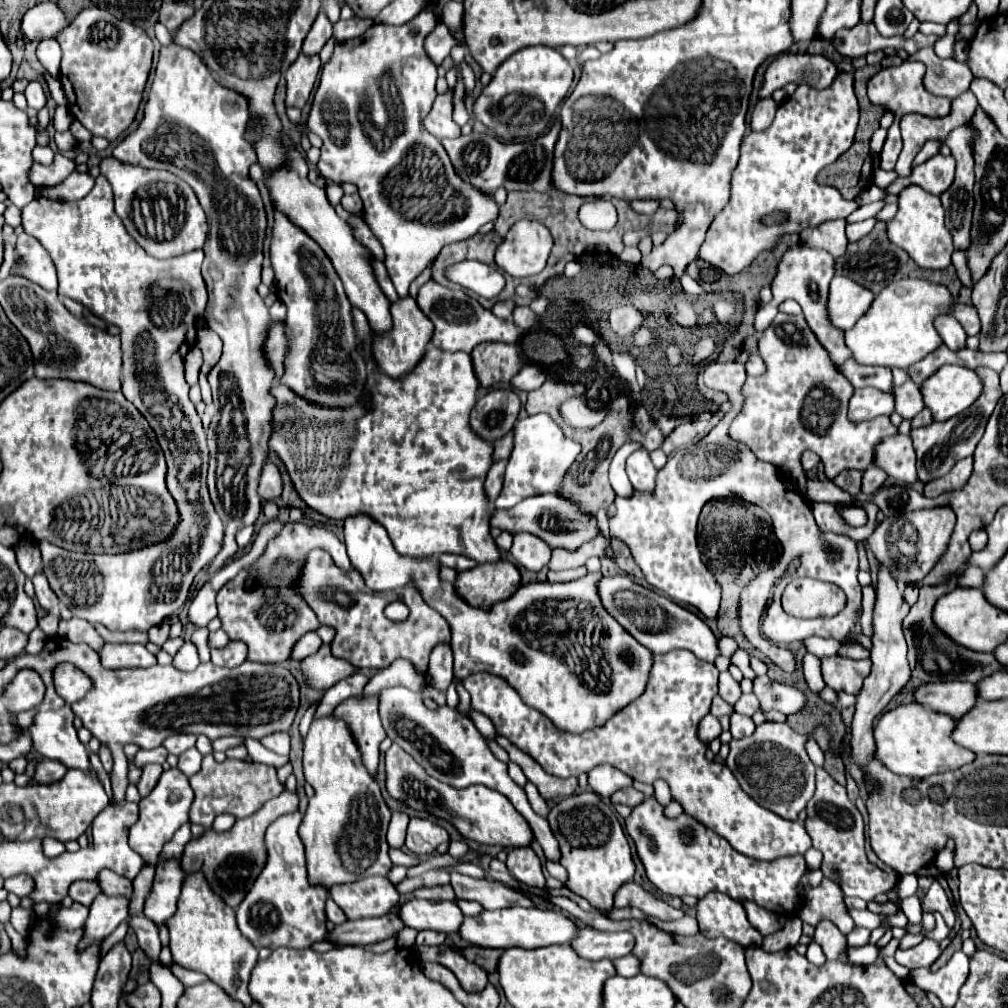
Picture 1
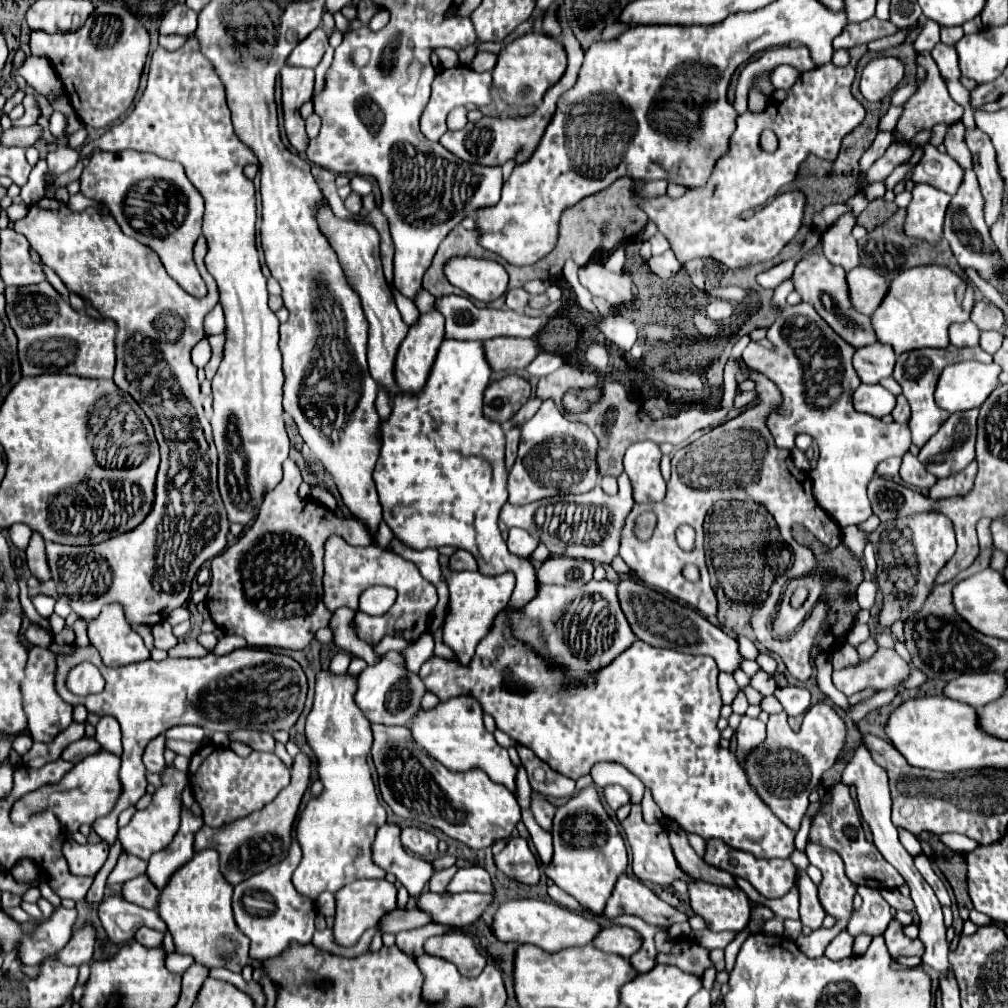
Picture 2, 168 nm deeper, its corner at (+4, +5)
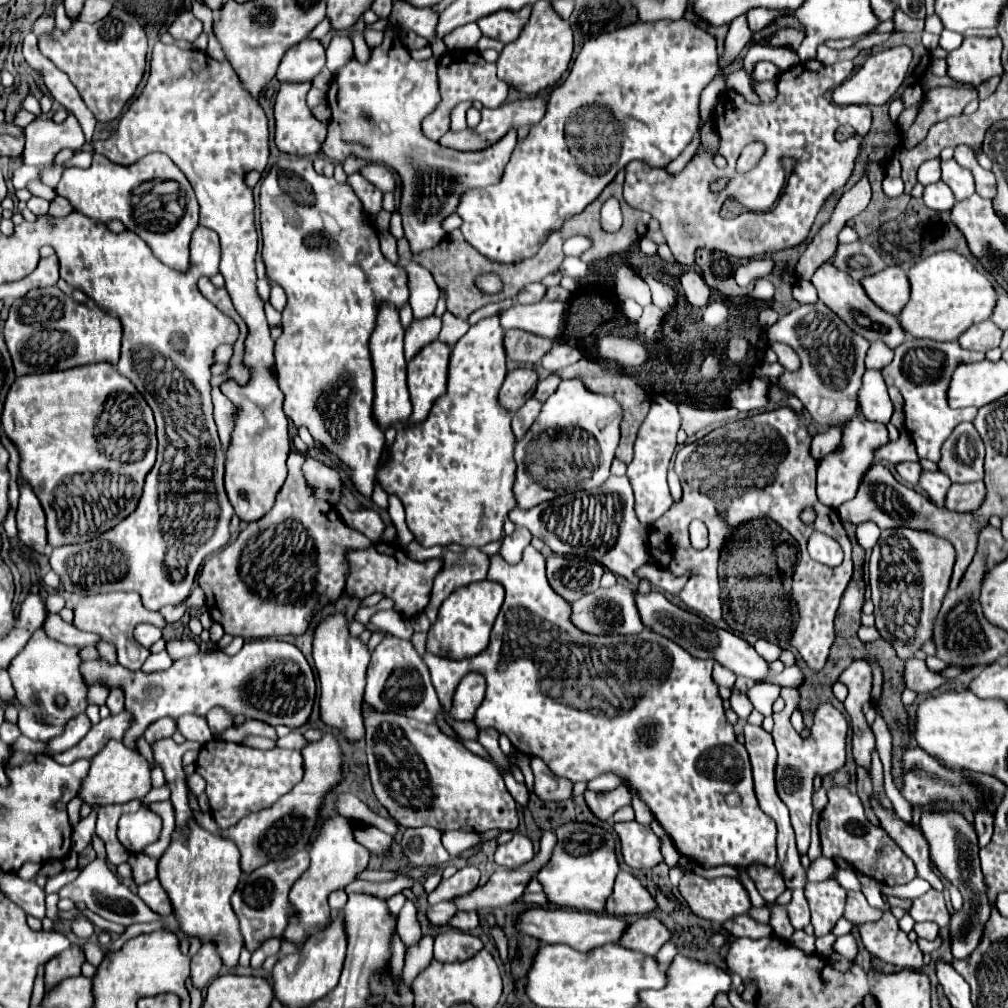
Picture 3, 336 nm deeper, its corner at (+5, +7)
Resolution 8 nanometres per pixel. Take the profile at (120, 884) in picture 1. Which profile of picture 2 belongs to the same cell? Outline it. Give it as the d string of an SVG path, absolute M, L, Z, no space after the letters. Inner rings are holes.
M142 874L138 878L132 878L128 882L122 884L122 898L126 898L128 902L134 902L142 908L156 908L156 900L158 900L158 890L154 888L154 884Z

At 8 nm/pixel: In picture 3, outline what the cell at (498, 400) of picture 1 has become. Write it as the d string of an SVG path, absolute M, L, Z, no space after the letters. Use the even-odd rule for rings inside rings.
M517 368L517 370L511 370L503 382L503 388L501 388L501 398L499 402L511 410L511 412L517 412L525 400L527 400L527 392L531 390L531 396L537 388L537 382L535 382L535 370L531 368Z

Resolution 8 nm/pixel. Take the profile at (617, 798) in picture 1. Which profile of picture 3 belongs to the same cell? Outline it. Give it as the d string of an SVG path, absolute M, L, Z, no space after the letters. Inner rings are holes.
M619 786L611 792L593 792L593 790L585 790L585 802L589 806L589 810L599 818L599 820L607 820L611 818L619 808L629 806L631 804L631 792L625 786Z

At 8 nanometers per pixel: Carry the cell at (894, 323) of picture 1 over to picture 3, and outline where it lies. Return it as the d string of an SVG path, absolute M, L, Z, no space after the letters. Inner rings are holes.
M945 250L917 262L909 272L911 300L899 314L901 326L915 338L931 338L937 342L957 340L961 332L977 322L987 320L997 304L993 280L981 272L967 256Z

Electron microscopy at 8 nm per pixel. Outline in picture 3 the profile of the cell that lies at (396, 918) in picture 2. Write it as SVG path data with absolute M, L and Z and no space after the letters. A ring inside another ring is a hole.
M447 900L447 902L439 902L435 906L431 906L427 910L427 918L433 924L449 924L449 920L457 914L457 906L455 900Z

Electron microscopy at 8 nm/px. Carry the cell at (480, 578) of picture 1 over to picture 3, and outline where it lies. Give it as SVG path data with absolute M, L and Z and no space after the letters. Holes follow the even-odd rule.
M483 580L469 586L463 586L461 590L455 590L439 608L439 622L431 626L429 638L427 638L427 652L435 656L445 656L449 660L463 660L471 658L479 652L483 652L489 644L489 634L493 628L493 622L499 614L499 608L503 604L505 590L501 584Z

